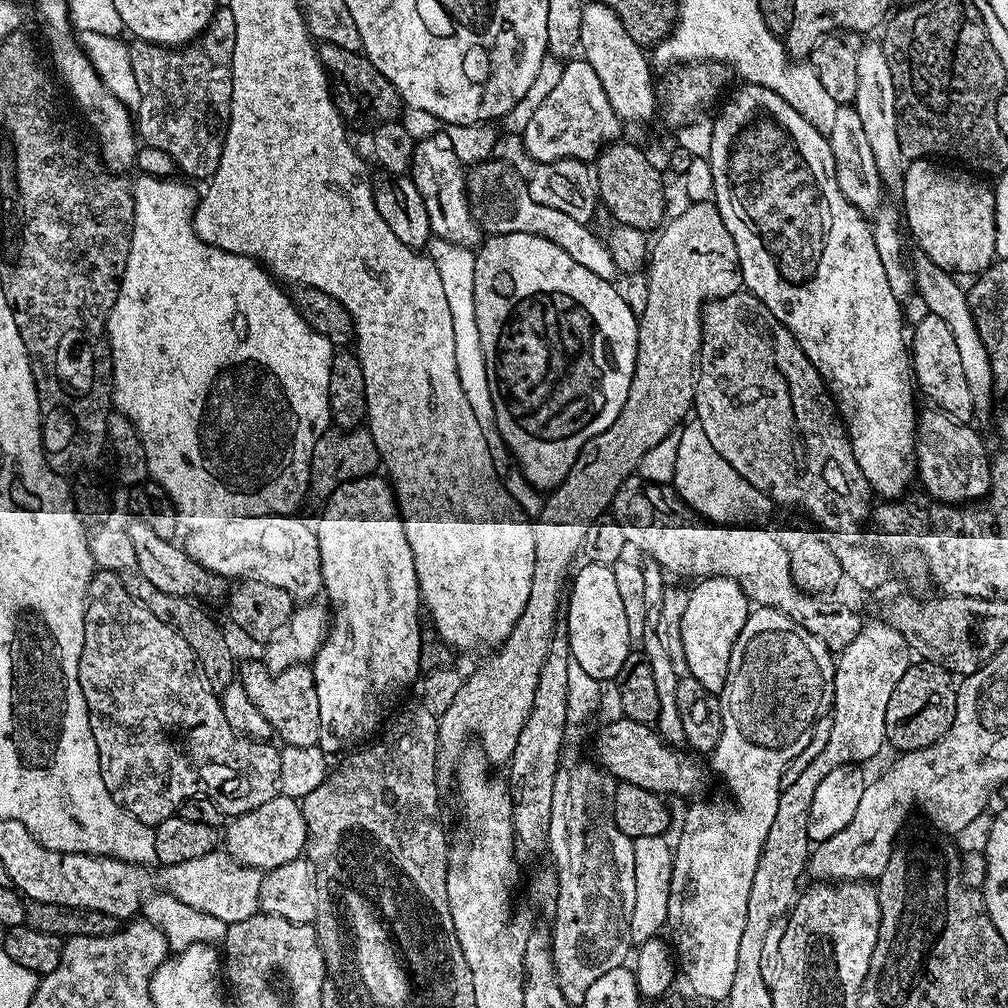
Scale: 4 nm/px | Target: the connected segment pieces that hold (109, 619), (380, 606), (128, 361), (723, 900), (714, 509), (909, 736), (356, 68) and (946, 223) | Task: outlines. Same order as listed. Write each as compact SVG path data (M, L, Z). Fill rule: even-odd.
M97 571L88 587L82 658L78 662L78 682L86 698L94 744L98 746L98 766L102 774L102 782L106 790L110 790L114 802L125 808L131 816L141 820L143 824L155 826L166 818L177 815L181 804L192 796L209 796L224 813L235 818L262 806L262 802L270 802L270 798L274 798L280 792L280 748L272 742L239 736L232 729L230 722L226 722L226 714L222 714L219 695L212 689L210 682L204 676L204 671L200 669L194 650L190 650L190 642L186 642L186 638L182 638L182 634L178 634L178 630L171 624L162 622L158 614L150 614L150 610L146 610L144 604L130 594L126 594L126 586L120 581L119 572Z
M383 475L359 476L338 486L334 494L328 496L323 508L324 513L320 521L315 521L314 527L318 538L318 554L322 558L322 592L325 597L328 595L327 603L332 609L328 634L310 667L317 688L321 723L317 745L325 754L344 754L363 745L369 739L367 736L385 723L389 715L388 703L403 688L410 687L416 676L418 680L421 675L422 601L418 574L414 568L414 550L410 550L410 542L406 540L404 520L400 517L400 507L396 505L396 494Z
M192 244L192 248L196 248L196 252L200 252L200 268L184 268L184 276L124 276L120 282L120 293L108 315L106 329L108 348L112 351L112 386L115 411L121 412L126 418L130 418L130 422L140 432L148 459L148 475L164 487L166 494L170 494L170 498L176 503L176 511L180 513L181 517L193 516L194 519L200 520L196 522L223 522L233 516L291 516L297 511L296 507L303 502L304 496L309 495L308 479L310 478L310 462L314 454L314 446L320 435L328 431L330 427L328 391L330 390L330 362L332 361L334 345L326 338L322 338L322 334L315 332L304 321L302 314L298 314L298 310L292 305L289 293L283 292L272 281L275 279L253 257L239 256L233 252L216 248L212 244Z
M753 607L746 618L746 626L738 634L734 642L734 650L730 650L730 666L724 679L724 689L719 692L720 713L722 714L722 734L718 738L718 746L710 753L712 768L720 775L722 783L728 787L732 795L732 804L729 808L723 808L720 804L692 804L688 813L684 816L684 825L680 828L680 837L674 840L674 851L672 853L672 877L670 878L669 904L667 927L673 928L671 943L674 945L674 956L678 961L678 968L684 971L688 984L704 1000L727 1001L730 994L730 986L734 986L734 970L738 970L738 942L742 942L742 926L746 926L746 902L750 898L750 882L754 882L754 870L758 870L758 858L762 854L762 846L766 842L766 834L770 834L770 826L774 823L774 814L778 811L778 798L780 797L780 786L782 772L786 770L792 759L807 745L810 736L814 731L815 723L823 716L829 715L832 707L832 691L834 690L834 678L836 677L836 666L834 653L810 630L802 630L798 622L786 618L777 608Z
M691 419L679 431L678 459L675 462L673 488L692 511L703 519L725 526L749 523L752 516L762 518L769 514L773 503L763 492L745 481L740 474L710 445L702 424Z
M909 663L906 674L902 674L902 678L898 678L898 686L894 686L894 694L890 694L890 706L886 706L885 741L893 744L897 753L913 752L938 743L956 717L957 691L952 673L942 665Z
M320 44L318 51L324 69L334 81L334 99L345 121L369 120L369 125L375 126L401 119L402 101L398 90L384 77L382 70L378 70L378 66L368 60L363 51L342 50L342 46L333 44Z
M925 158L913 160L905 167L902 214L906 219L907 229L916 238L919 251L929 256L940 268L953 274L979 274L992 265L996 256L996 193L975 175L955 176L952 172L943 172L936 164L939 163Z

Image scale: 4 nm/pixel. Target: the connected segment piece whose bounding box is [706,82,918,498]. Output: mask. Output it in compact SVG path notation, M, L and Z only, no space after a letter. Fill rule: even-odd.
M744 82L741 85L741 88L728 101L725 99L719 105L720 113L717 114L716 121L710 124L708 134L710 154L706 159L714 174L712 194L715 206L722 214L722 222L726 222L726 230L730 230L730 238L734 238L734 246L738 250L740 269L744 279L743 287L753 296L757 296L770 310L770 314L774 314L774 318L783 320L784 325L790 329L794 338L799 342L802 351L808 353L812 365L820 371L821 377L826 381L827 391L832 393L838 405L840 419L843 420L844 427L848 429L848 440L852 444L854 458L858 462L862 474L868 479L868 485L872 487L873 493L877 497L903 497L907 493L904 491L907 490L908 483L914 480L918 407L916 408L915 402L912 401L914 377L910 344L906 339L905 309L902 307L901 301L896 299L894 290L890 290L886 269L882 267L882 258L878 258L878 246L874 246L872 224L864 221L867 220L865 213L858 211L844 197L842 190L838 190L834 154L828 145L827 135L814 130L814 126L810 126L810 122L806 122L806 118L802 118L802 114L798 114L798 110L794 110L794 106L790 106L790 102L786 102L786 98L778 95L775 87L765 86L760 82Z

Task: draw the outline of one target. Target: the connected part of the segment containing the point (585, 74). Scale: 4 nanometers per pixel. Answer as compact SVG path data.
M572 58L563 65L558 86L554 87L550 94L547 94L546 100L534 110L533 118L522 133L522 148L531 154L533 161L541 164L549 164L552 160L592 162L605 146L621 139L620 127L622 121L616 115L614 106L610 106L606 90L602 90L602 82L598 82L598 74L594 74L594 66L590 66L590 62L582 58Z

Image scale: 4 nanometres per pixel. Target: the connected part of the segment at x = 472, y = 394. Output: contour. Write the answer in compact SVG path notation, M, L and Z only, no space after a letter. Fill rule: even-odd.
M433 238L428 241L426 254L438 269L438 279L442 281L446 302L450 302L450 319L454 325L454 366L458 370L458 382L462 382L466 402L470 402L470 410L474 410L474 418L478 418L478 426L482 426L486 446L490 446L490 458L494 462L494 470L501 474L507 473L510 468L508 466L510 453L498 430L498 422L494 414L494 398L490 398L490 378L486 378L486 354L482 354L482 338L478 335L478 314L474 310L476 252L449 240Z

